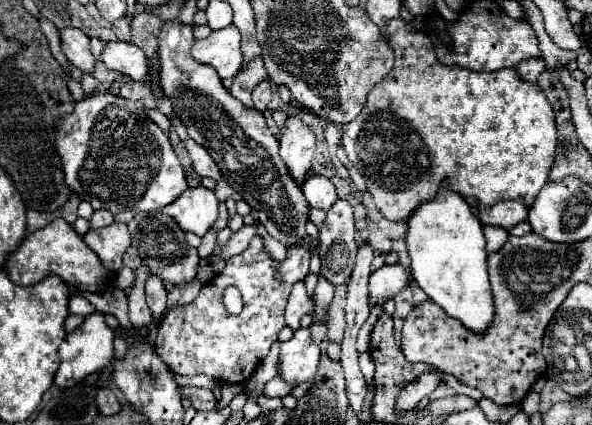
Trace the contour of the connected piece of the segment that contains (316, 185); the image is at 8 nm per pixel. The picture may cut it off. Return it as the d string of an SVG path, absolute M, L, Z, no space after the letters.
M318 174L316 176L310 176L302 184L302 192L304 192L308 204L312 208L320 208L320 210L330 210L334 206L334 202L338 200L334 184L328 178L318 176Z

